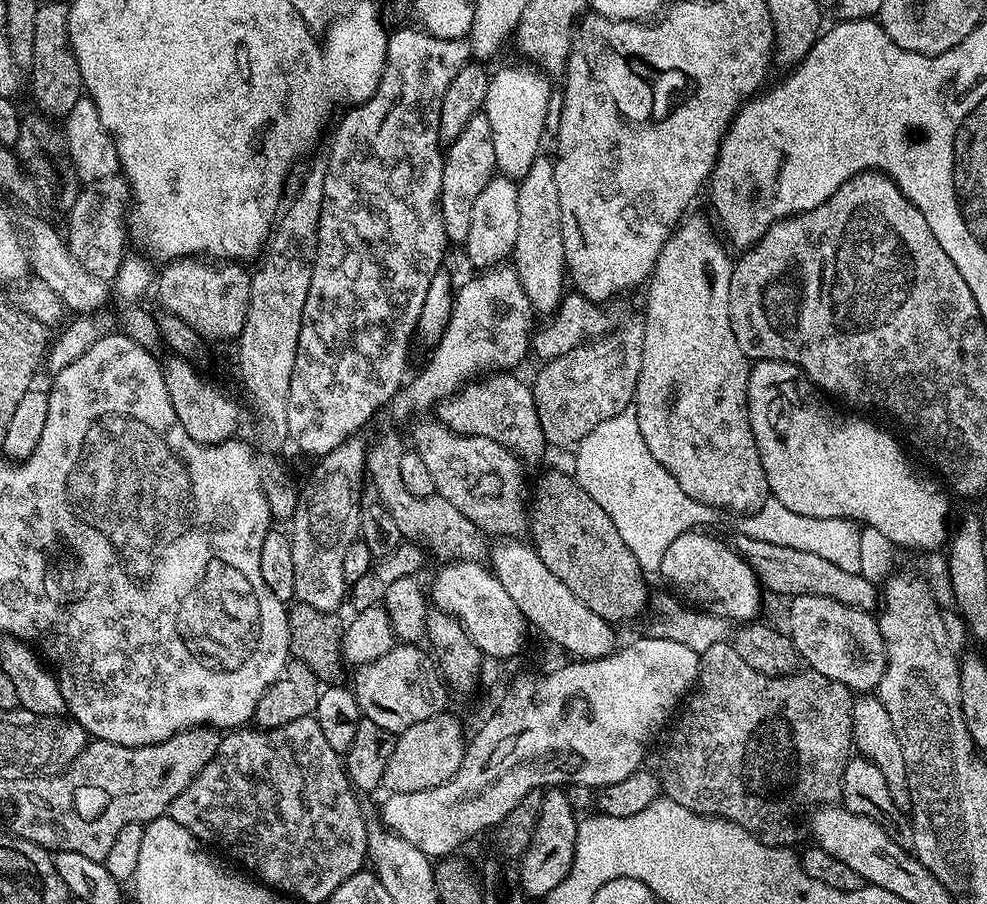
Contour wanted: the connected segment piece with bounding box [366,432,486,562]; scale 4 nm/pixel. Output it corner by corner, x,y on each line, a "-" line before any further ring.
392,432
380,435
374,442
370,444
366,452
366,470
370,475
370,480
374,482
373,489
377,493
377,497
390,510
391,517
398,525
401,537
405,541
415,542
421,548
432,552
440,559
440,562
455,562
458,560
479,561
480,555
485,555
486,544
484,548
485,533
474,526
474,522
470,522
470,518
466,518
466,514
462,514
462,510
454,510
454,506
450,506
450,502
446,502
438,495
427,496
426,498
414,498
414,494
410,494
410,490
406,490
406,486
402,486
402,474
399,471
399,463
404,453
404,445
401,440

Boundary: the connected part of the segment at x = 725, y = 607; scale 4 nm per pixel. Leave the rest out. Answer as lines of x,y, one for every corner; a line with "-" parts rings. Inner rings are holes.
693,530
682,533
667,547
662,557
659,575
664,575
668,584
677,588
681,597
689,596
692,600
705,600
712,604
711,611
715,615
725,617
729,621
752,622
760,612
760,592
762,585
756,572
740,553
728,548
720,540
712,536
703,536
703,531

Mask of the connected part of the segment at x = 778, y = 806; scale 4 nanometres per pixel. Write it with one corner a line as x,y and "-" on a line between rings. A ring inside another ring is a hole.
723,642
710,646
700,654
700,669
696,675
695,685
683,705
688,709
688,716
684,716
684,724
671,725
672,733
664,740
664,745
655,752
650,760
650,770
658,778
660,791
667,799
686,806
700,816
710,816
721,820
729,820
748,831
749,837
756,836
764,844
775,848
792,848
796,846
806,832
800,829
800,811
813,806
832,806
841,799
840,783
844,767
848,765
850,753
853,751
852,738
852,702
853,693
845,684
836,684
830,678
811,670
797,670
790,676
763,676
758,670
750,670
742,658
733,650
731,643
-
796,704
816,704
816,708
796,708

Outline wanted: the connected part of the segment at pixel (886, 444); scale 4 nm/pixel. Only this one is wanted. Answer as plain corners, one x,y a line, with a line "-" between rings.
758,360
748,373
748,417
752,433
758,446
758,454
762,458
762,470
766,470
766,482
769,493
776,497
778,502
798,514
813,516
814,518
840,518
859,522
877,528
889,539
892,546
901,544
904,548
932,548
928,550
940,550
945,547
950,536
950,524
948,528
948,500
940,493
936,484
931,484
924,476
919,476
912,469
906,453
900,449
900,444
888,432
883,432
876,424
868,420
851,420
840,412
831,412
820,401
821,393
807,379
802,378
802,373
797,364
787,364
784,360

